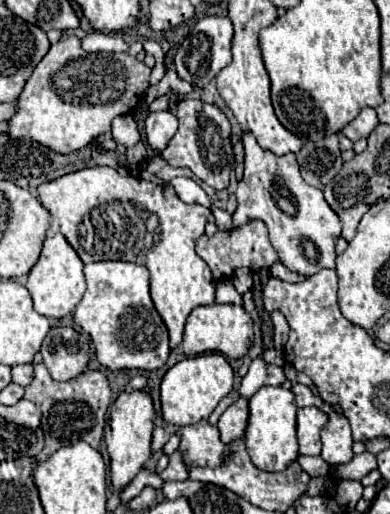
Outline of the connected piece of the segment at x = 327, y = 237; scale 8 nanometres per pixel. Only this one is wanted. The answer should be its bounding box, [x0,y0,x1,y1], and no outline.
[233,131,341,277]

